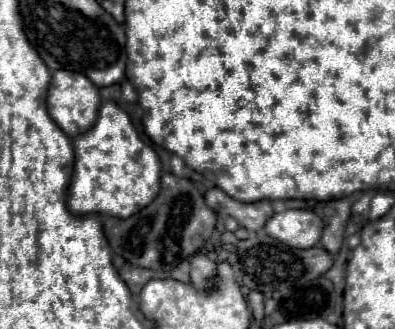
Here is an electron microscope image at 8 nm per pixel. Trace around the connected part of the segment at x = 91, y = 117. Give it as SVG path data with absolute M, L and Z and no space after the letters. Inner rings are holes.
M66 70L54 72L48 88L48 114L64 130L66 136L74 138L86 134L94 126L98 108L100 108L100 92L86 76L82 76L80 72L66 72Z

